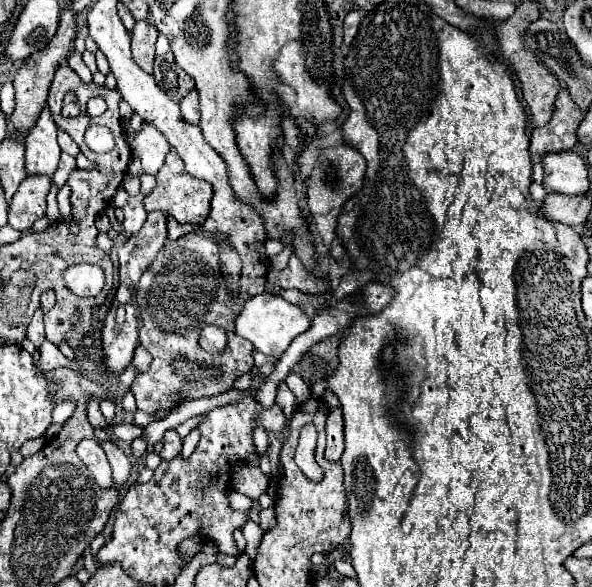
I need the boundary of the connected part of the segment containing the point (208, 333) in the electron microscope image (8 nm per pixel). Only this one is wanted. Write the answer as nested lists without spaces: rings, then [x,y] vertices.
[[[203,327],[201,337],[199,337],[199,345],[201,345],[203,349],[207,349],[209,353],[219,353],[219,351],[223,351],[225,345],[227,345],[225,331],[223,331],[223,329],[217,329],[217,327]]]

